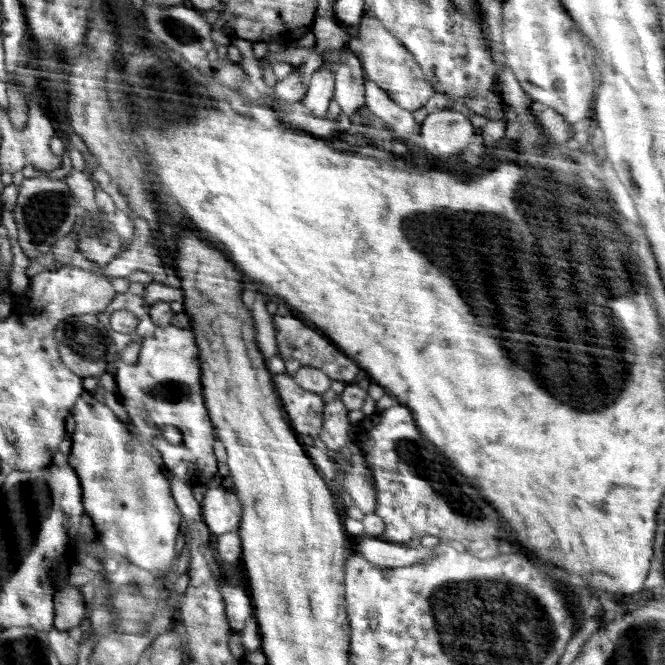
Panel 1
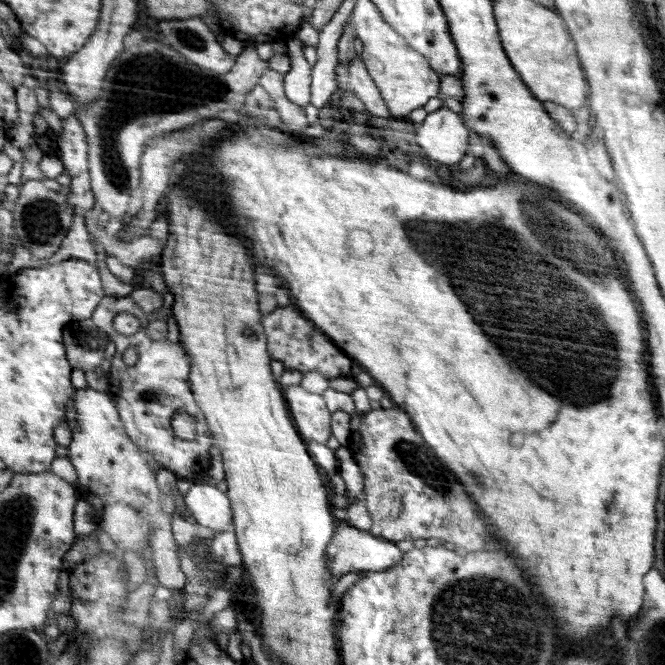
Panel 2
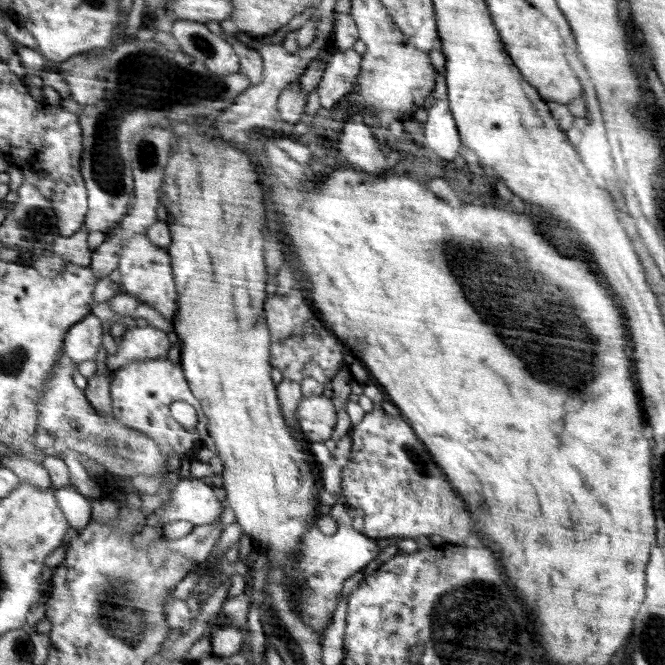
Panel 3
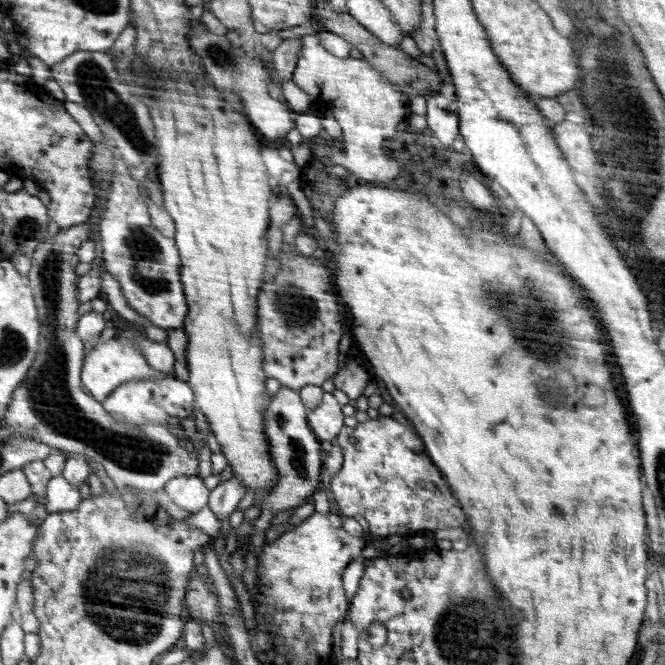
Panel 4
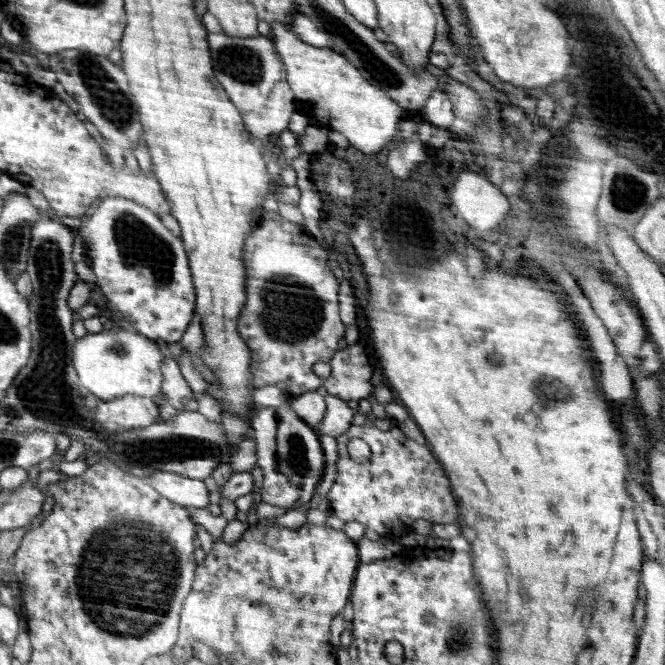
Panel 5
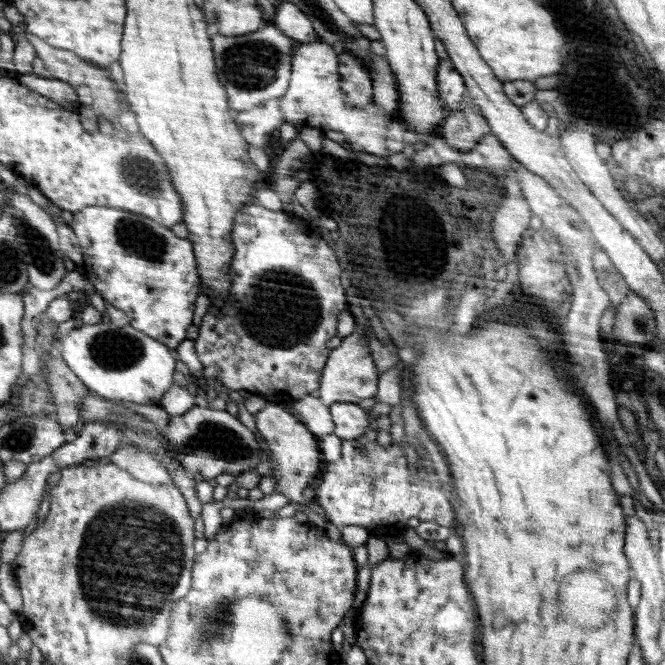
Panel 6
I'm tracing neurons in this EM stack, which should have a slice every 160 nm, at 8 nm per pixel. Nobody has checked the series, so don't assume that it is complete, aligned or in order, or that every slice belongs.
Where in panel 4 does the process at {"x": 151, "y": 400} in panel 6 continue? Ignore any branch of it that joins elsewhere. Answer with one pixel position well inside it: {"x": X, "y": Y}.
{"x": 110, "y": 364}

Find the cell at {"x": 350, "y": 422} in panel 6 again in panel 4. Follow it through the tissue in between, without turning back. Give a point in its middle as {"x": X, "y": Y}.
{"x": 327, "y": 421}

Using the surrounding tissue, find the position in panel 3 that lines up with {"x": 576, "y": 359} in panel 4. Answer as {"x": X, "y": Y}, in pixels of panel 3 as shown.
{"x": 576, "y": 359}

